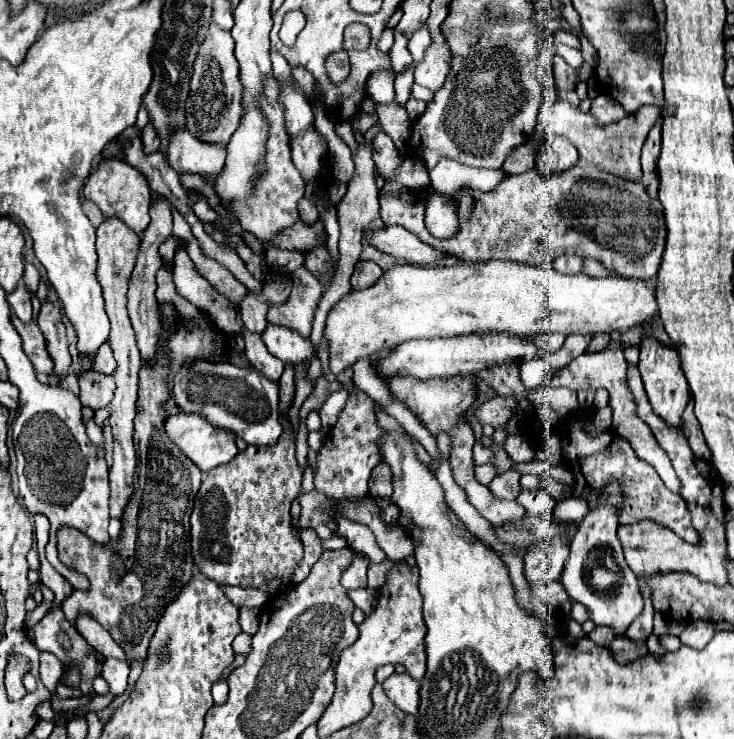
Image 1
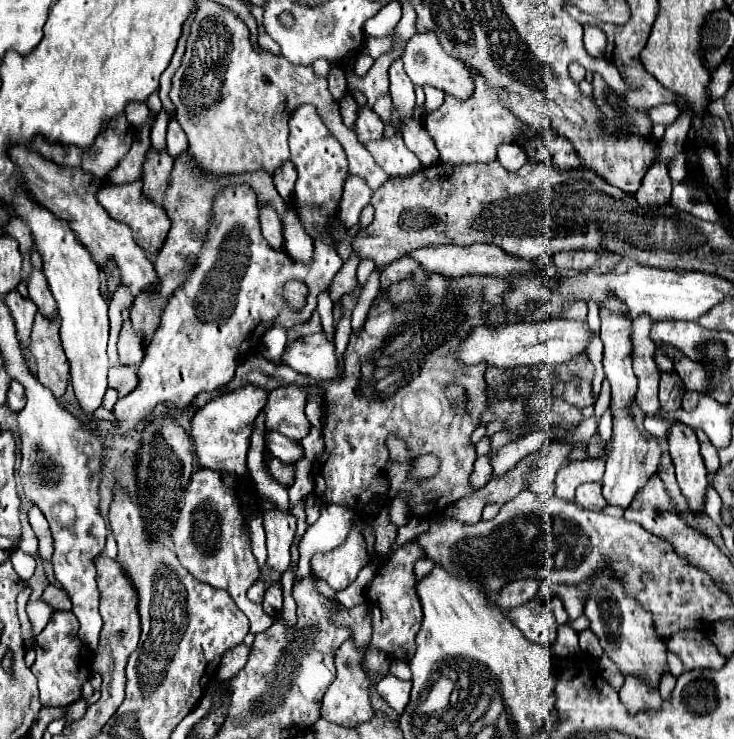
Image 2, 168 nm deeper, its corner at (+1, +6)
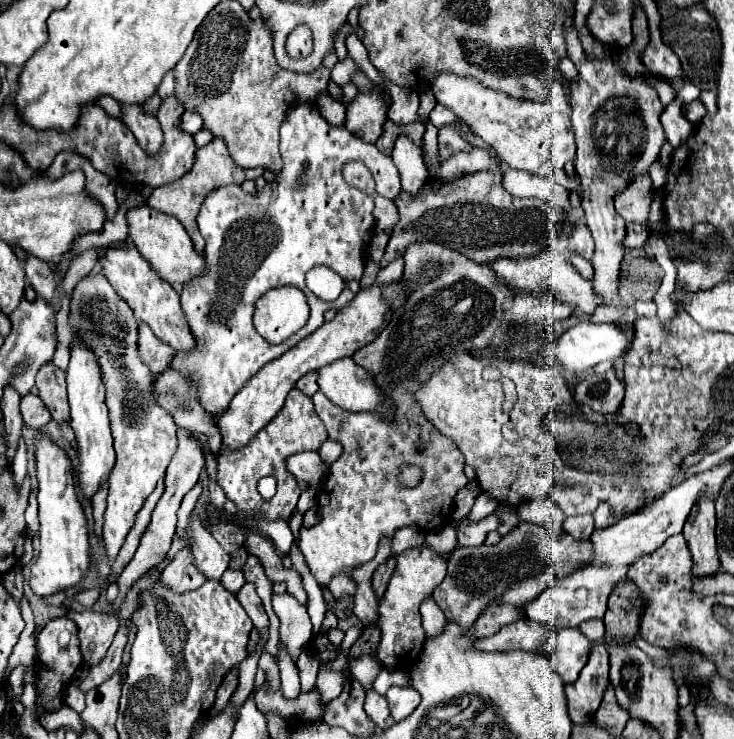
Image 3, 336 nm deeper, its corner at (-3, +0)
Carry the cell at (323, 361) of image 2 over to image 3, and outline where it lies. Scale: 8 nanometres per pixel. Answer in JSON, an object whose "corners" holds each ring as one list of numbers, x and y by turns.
{"corners":[[340,358,340,360,328,364,326,368,320,368,318,374,320,374,318,376,320,390,340,408,344,408,348,412,368,412,370,410,370,412,376,412,380,418,392,422,394,410,384,402,384,394,372,380,370,372,366,372,362,366,358,366,352,358]]}

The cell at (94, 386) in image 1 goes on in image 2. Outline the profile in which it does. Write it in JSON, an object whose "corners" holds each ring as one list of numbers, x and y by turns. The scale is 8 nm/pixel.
{"corners":[[114,366,108,370,108,388,114,388,118,396,126,396,138,382,138,366]]}

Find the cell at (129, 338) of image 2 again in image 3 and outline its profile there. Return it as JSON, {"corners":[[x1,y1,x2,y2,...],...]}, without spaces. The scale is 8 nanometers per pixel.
{"corners":[[140,324,138,350,140,350,140,358,146,362,146,366,154,374,156,372,164,372,170,366,172,356,174,356,172,348,168,348,164,342,160,342,146,324]]}

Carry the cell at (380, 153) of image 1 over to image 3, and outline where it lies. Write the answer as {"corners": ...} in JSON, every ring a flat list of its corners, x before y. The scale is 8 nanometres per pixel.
{"corners":[[374,84,370,94,358,92,356,98,348,104,344,128,348,128,348,132,352,132,364,142,374,144,382,134,384,122,388,120,386,118,388,106,382,100,382,92,384,88,380,84]]}

